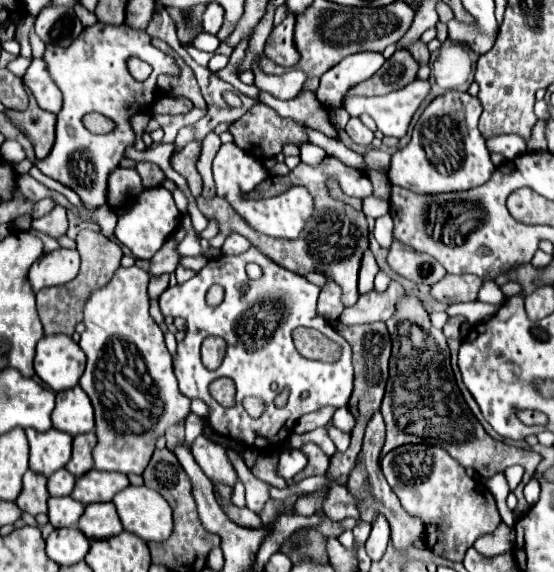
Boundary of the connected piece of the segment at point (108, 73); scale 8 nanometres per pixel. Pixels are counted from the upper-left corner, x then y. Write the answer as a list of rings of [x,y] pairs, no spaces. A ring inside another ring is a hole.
[[[104,22],[86,26],[84,32],[66,48],[56,44],[46,46],[44,60],[48,64],[50,76],[64,94],[64,106],[58,114],[58,144],[54,144],[48,158],[34,160],[34,166],[42,174],[74,190],[84,204],[100,208],[108,198],[108,172],[112,172],[112,168],[118,168],[126,148],[134,146],[134,130],[130,126],[130,118],[152,108],[156,78],[160,74],[178,76],[180,68],[170,54],[150,44],[150,36],[146,34],[146,30],[134,30],[128,28],[128,24],[112,26]],[[132,56],[142,58],[152,66],[152,74],[148,76],[148,80],[138,82],[128,72],[126,62]],[[88,112],[102,112],[104,116],[108,116],[116,124],[114,130],[110,134],[88,132],[82,124],[82,116]]]

